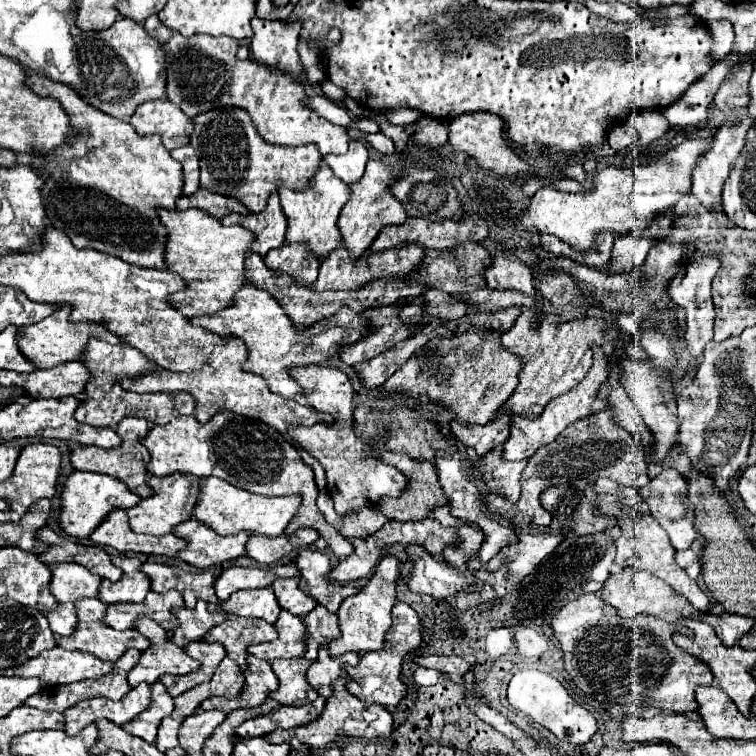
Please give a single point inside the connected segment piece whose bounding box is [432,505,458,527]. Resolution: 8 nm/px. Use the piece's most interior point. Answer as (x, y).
(442, 514)

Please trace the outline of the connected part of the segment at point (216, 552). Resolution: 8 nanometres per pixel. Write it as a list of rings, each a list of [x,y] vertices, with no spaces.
[[[188,519],[176,525],[172,533],[186,541],[186,547],[182,549],[182,553],[176,553],[176,559],[198,569],[208,569],[212,565],[246,555],[246,541],[248,541],[246,531],[222,537],[212,529],[208,529],[206,525],[202,525],[200,521]]]

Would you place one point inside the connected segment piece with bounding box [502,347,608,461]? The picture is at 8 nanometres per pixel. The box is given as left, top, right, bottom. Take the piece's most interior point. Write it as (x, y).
(526, 435)

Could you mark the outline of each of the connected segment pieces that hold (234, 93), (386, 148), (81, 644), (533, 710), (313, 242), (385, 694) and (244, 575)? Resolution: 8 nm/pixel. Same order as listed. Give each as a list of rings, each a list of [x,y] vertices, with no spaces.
[[[158,17],[146,19],[144,29],[168,53],[166,61],[166,97],[188,117],[196,117],[204,111],[220,107],[240,107],[248,111],[260,137],[272,145],[306,145],[314,143],[322,155],[348,151],[348,129],[332,125],[308,107],[308,95],[300,81],[288,77],[288,73],[276,73],[260,63],[240,63],[236,57],[238,41],[230,37],[212,37],[210,45],[200,45],[200,35],[184,37],[166,29]]]
[[[382,132],[367,133],[364,135],[364,139],[383,155],[392,155],[395,152],[394,142],[386,135],[382,135]]]
[[[80,599],[76,601],[76,633],[72,633],[72,637],[56,637],[56,645],[68,651],[82,651],[82,653],[92,653],[94,657],[102,659],[102,661],[116,661],[124,651],[128,649],[138,649],[144,651],[150,647],[150,641],[146,637],[142,637],[136,629],[132,631],[116,631],[112,627],[106,627],[102,623],[104,615],[106,615],[106,603],[102,603],[100,599]]]
[[[528,669],[528,671],[520,671],[516,673],[510,683],[508,683],[508,701],[516,711],[522,711],[524,715],[532,717],[534,723],[546,727],[552,735],[556,735],[558,739],[572,743],[572,745],[582,745],[588,743],[590,737],[596,733],[596,719],[590,711],[582,709],[564,689],[564,685],[554,679],[548,673],[536,671],[536,669]]]
[[[322,161],[322,167],[312,179],[312,185],[304,191],[292,191],[292,189],[280,189],[280,203],[288,217],[288,231],[286,231],[286,243],[304,243],[308,249],[318,257],[318,261],[324,261],[330,251],[338,249],[342,245],[340,231],[336,227],[338,213],[342,211],[344,203],[350,199],[350,187],[340,181],[332,169]]]
[[[396,603],[392,609],[392,627],[388,629],[388,633],[384,637],[384,647],[376,653],[370,651],[370,653],[362,655],[360,665],[356,665],[356,667],[344,665],[348,677],[354,681],[354,683],[348,683],[346,689],[364,703],[378,703],[382,707],[396,707],[400,703],[400,699],[406,695],[406,687],[400,681],[402,659],[410,649],[416,649],[420,645],[420,641],[422,641],[422,635],[420,635],[420,621],[418,621],[416,611],[406,603]]]
[[[278,565],[278,567],[230,567],[222,571],[216,579],[216,595],[220,601],[226,601],[234,591],[240,589],[258,589],[270,587],[276,579],[296,577],[296,565]]]

